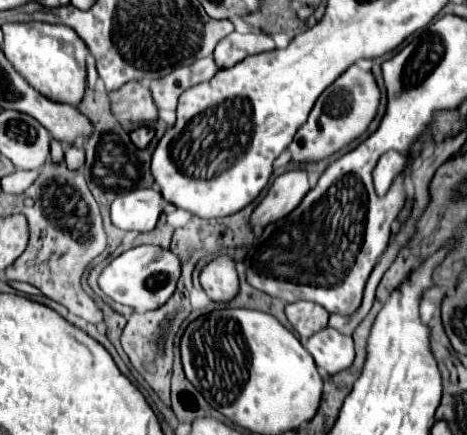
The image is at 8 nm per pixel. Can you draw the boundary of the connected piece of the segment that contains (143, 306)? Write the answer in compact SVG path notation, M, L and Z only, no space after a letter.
M138 245L134 249L124 251L122 255L118 255L108 263L108 267L98 277L98 287L112 301L128 305L134 311L142 313L164 305L174 293L178 277L180 277L180 261L172 251L156 245Z

